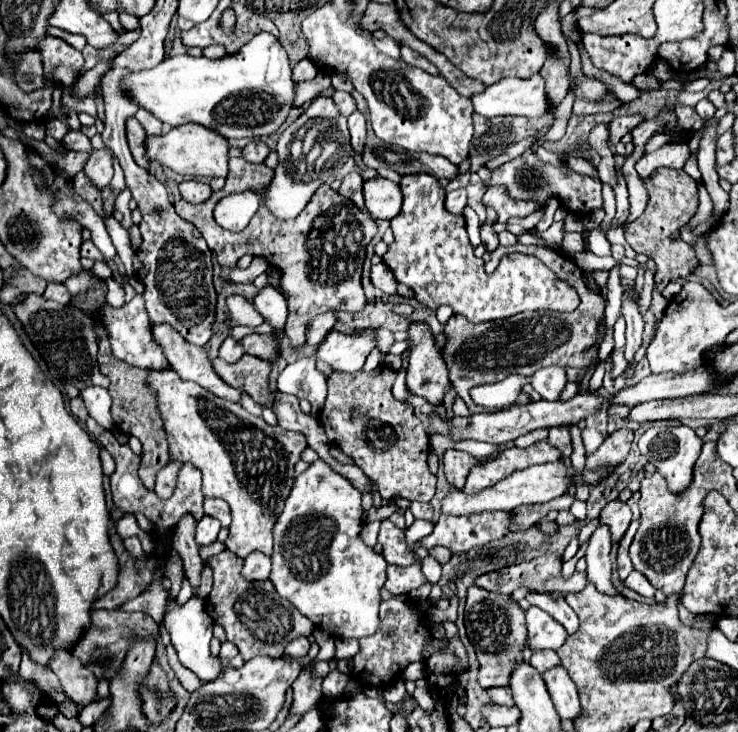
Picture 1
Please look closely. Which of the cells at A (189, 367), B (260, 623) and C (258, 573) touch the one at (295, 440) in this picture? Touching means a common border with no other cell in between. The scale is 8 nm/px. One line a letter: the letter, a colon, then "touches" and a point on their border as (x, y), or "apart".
A: touches (201, 385)
B: touches (234, 553)
C: touches (258, 550)

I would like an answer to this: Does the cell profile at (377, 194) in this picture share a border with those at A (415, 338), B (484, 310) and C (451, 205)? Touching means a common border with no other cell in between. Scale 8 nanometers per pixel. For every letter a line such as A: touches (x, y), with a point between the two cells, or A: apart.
A: apart
B: touches (401, 202)
C: apart

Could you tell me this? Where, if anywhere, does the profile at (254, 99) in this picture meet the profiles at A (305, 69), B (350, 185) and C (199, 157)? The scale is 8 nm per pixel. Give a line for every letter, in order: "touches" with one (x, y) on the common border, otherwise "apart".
A: touches (292, 75)
B: apart
C: touches (203, 126)

